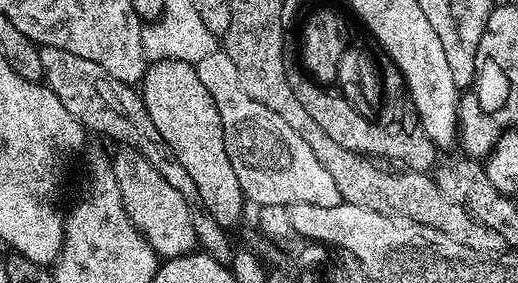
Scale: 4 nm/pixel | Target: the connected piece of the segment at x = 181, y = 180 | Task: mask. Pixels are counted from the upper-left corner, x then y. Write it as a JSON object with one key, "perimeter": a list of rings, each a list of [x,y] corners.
{"perimeter":[[[41,45],[38,49],[42,74],[46,87],[60,98],[60,103],[67,108],[68,114],[76,118],[86,129],[87,133],[99,132],[102,136],[111,136],[114,140],[123,140],[121,143],[127,148],[134,149],[143,156],[149,164],[174,187],[183,198],[189,202],[189,212],[192,214],[193,229],[196,230],[199,247],[222,263],[229,263],[233,259],[234,246],[232,246],[227,229],[220,226],[216,218],[208,213],[206,206],[201,204],[200,194],[192,182],[191,175],[184,170],[183,163],[176,158],[172,147],[164,140],[151,115],[145,109],[139,89],[120,82],[104,70],[97,62],[89,58],[80,58],[80,54],[68,54],[68,50],[60,50],[56,46]]]}

